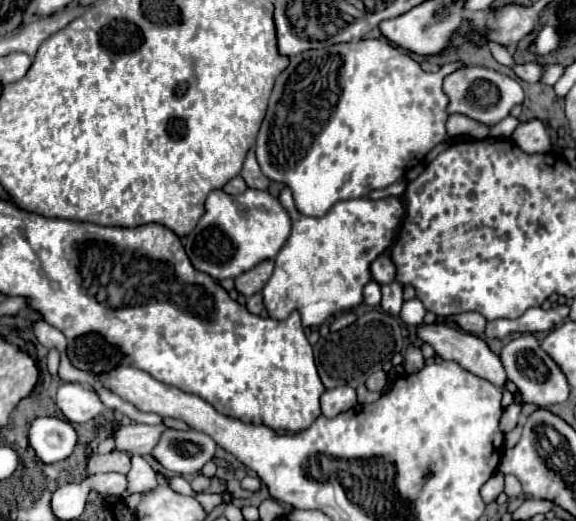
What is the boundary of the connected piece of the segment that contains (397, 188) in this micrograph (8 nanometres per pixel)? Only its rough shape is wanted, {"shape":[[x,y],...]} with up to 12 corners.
{"shape":[[401,181],[369,193],[371,199],[383,199],[389,195],[399,197],[405,191]]}

